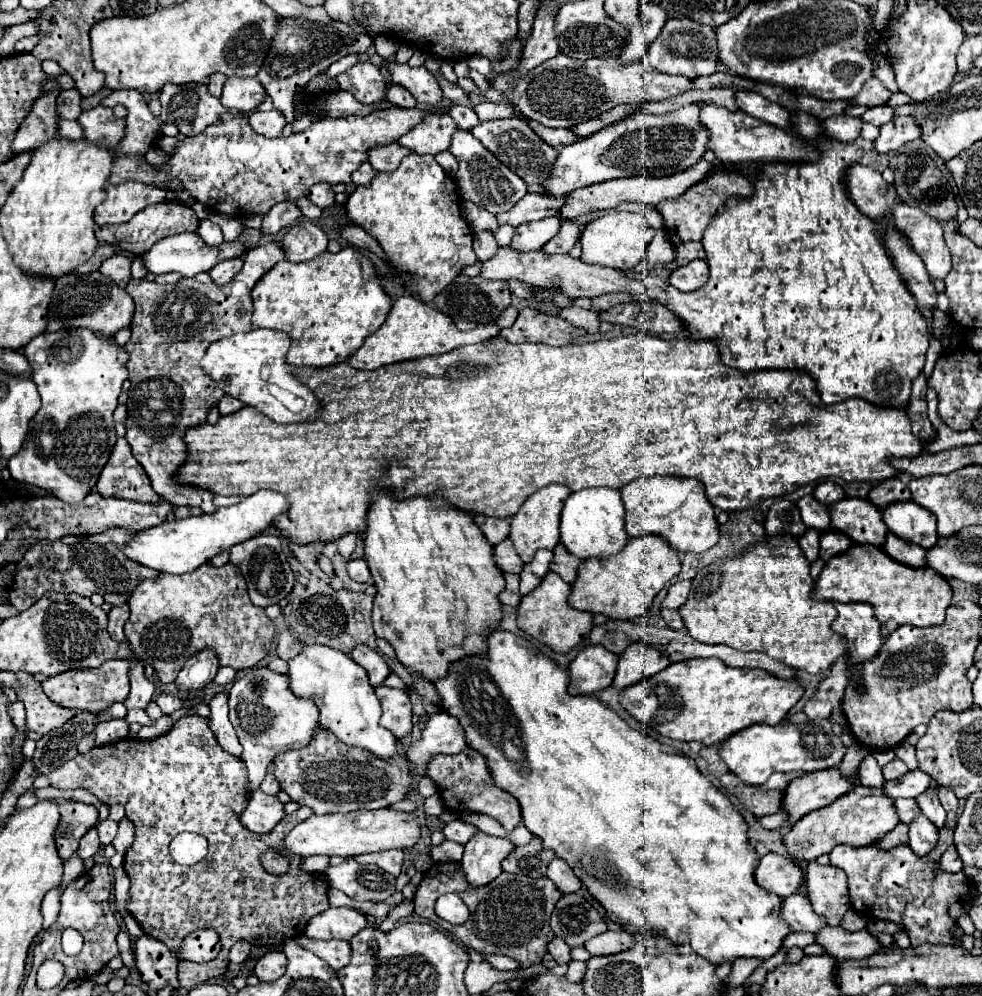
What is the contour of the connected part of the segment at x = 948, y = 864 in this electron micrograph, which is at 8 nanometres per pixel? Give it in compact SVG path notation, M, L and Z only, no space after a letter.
M953 844L943 852L943 856L941 856L941 868L945 872L959 872L963 868L961 858L957 856L957 848L953 848Z

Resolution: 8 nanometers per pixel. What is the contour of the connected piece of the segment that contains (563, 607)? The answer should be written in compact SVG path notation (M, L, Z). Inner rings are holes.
M549 572L543 578L543 582L533 590L533 594L527 594L521 598L521 604L517 610L517 626L529 636L533 636L535 640L553 648L555 652L563 652L563 654L569 652L581 640L585 640L593 628L593 614L575 610L573 606L569 606L567 602L569 594L571 594L571 584L563 582L561 576L557 576L555 572Z

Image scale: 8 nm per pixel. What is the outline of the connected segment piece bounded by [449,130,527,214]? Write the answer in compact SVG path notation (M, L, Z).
M457 130L453 134L449 152L457 158L459 170L455 174L455 182L459 186L459 194L465 200L471 200L479 204L481 208L487 208L491 214L499 214L505 210L511 210L525 194L527 194L527 184L511 172L507 166L503 166L477 138L473 138L467 130Z

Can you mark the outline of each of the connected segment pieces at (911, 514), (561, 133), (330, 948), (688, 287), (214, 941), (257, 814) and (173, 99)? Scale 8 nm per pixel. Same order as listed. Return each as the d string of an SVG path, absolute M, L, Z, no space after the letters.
M907 500L905 504L889 504L889 508L883 510L883 518L893 534L921 548L931 548L939 538L935 516L913 500Z
M529 120L529 126L533 128L533 132L543 138L547 144L551 144L553 148L561 148L561 146L567 146L567 144L573 144L577 142L577 134L567 130L567 128L549 128L549 126L543 126L543 124L537 124L535 120Z
M299 936L295 940L299 946L311 950L313 954L317 954L321 960L325 960L331 968L343 968L349 964L349 956L351 956L351 948L347 940L313 940L309 936Z
M693 260L677 270L673 270L671 274L671 284L677 288L677 290L683 290L683 292L691 292L691 290L697 290L701 286L705 286L705 280L709 278L709 268L705 264L705 260Z
M207 928L207 930L197 930L189 934L179 954L193 962L205 962L205 960L213 960L213 956L217 956L219 950L221 950L221 942L217 932Z
M257 790L249 796L249 802L241 814L241 824L251 832L263 834L273 830L283 816L285 816L285 810L283 810L283 804L277 800L277 796L269 796Z
M165 84L159 92L161 120L175 124L183 136L201 134L207 126L217 124L227 108L211 96L205 84Z

